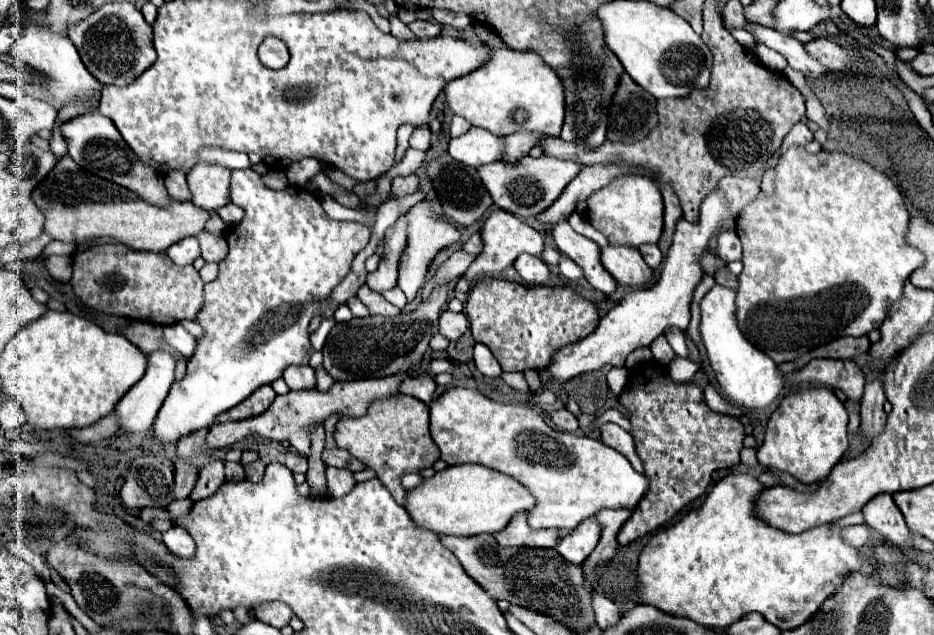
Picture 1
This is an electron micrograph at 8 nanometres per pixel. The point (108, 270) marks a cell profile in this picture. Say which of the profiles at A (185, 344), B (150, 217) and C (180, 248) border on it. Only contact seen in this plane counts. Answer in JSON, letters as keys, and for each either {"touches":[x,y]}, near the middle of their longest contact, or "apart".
{"A":{"touches":[171,323]},"B":{"touches":[139,249]},"C":{"touches":[174,262]}}

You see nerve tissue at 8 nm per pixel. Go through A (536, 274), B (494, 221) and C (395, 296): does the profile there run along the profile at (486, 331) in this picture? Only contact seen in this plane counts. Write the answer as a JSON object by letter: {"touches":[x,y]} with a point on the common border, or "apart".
{"A":{"touches":[534,284]},"B":{"touches":[482,276]},"C":"apart"}

